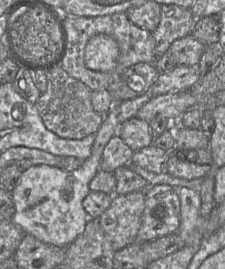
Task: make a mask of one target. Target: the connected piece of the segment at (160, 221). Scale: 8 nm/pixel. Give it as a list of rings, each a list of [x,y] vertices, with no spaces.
[[[170,185],[149,186],[136,242],[148,242],[173,234],[180,224],[178,192]]]

